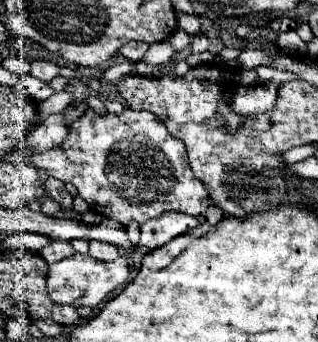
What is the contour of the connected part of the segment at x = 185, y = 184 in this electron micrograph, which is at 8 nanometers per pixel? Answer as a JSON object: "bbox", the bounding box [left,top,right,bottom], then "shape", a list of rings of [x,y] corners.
{"bbox":[31,109,209,227],"shape":[[[91,109],[69,127],[65,141],[45,153],[35,153],[31,161],[49,173],[49,177],[73,183],[89,207],[101,213],[105,219],[117,221],[121,227],[129,227],[131,221],[143,225],[149,219],[159,219],[167,211],[179,211],[199,217],[209,207],[209,195],[205,185],[189,169],[185,147],[179,139],[171,137],[167,127],[153,117],[153,113],[125,109],[121,115],[97,115]]]}

